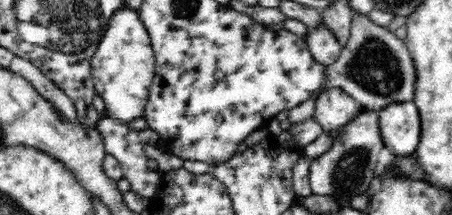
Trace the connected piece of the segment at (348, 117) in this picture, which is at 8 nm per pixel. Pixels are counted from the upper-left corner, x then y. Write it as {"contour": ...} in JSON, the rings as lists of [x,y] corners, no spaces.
{"contour":[[[328,88],[316,96],[314,120],[325,133],[332,134],[348,124],[361,109],[362,104],[342,88]]]}

